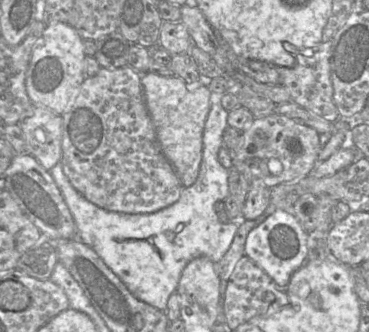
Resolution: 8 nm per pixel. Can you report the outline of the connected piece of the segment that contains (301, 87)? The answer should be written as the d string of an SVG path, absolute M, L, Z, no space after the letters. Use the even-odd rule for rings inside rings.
M321 42L313 48L311 56L298 54L293 67L276 67L280 77L280 84L290 93L293 102L303 108L323 117L330 122L340 119L339 111L334 104L333 86L330 71L331 42Z

